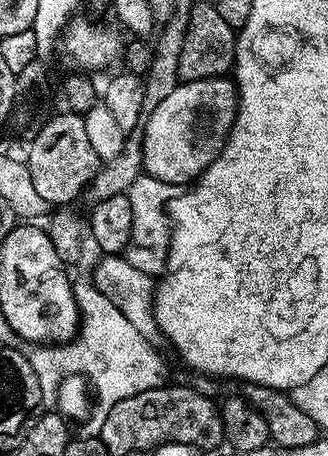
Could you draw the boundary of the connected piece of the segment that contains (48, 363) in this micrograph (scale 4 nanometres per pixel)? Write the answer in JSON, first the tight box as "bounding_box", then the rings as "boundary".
{"bounding_box":[30,231,169,431],"boundary":[[[86,231],[72,269],[72,290],[80,309],[80,328],[67,343],[36,347],[30,353],[32,365],[40,365],[40,369],[56,381],[56,385],[60,385],[60,377],[64,377],[64,385],[60,385],[60,402],[54,406],[55,412],[69,423],[88,421],[92,417],[92,429],[96,431],[102,427],[114,403],[130,399],[130,395],[138,395],[147,389],[159,389],[169,380],[168,369],[156,354],[157,346],[147,342],[133,323],[94,284],[94,272],[103,256],[98,240]]]}

